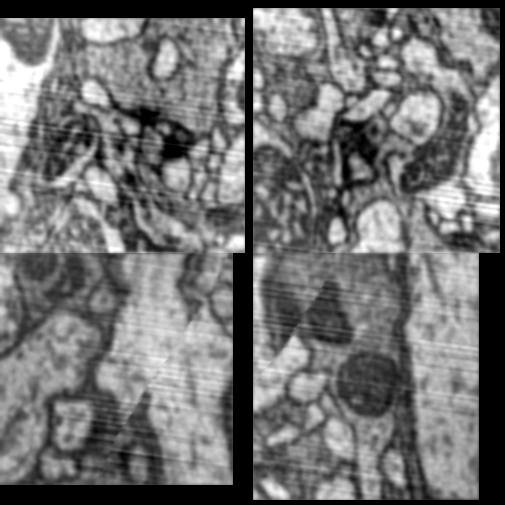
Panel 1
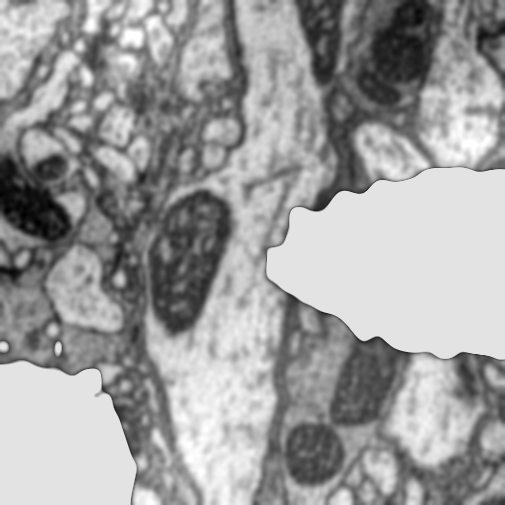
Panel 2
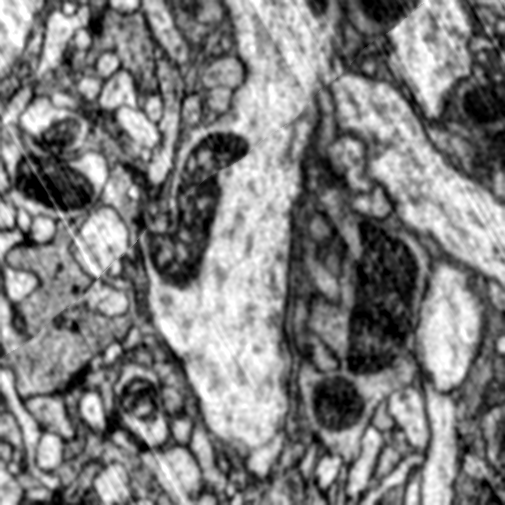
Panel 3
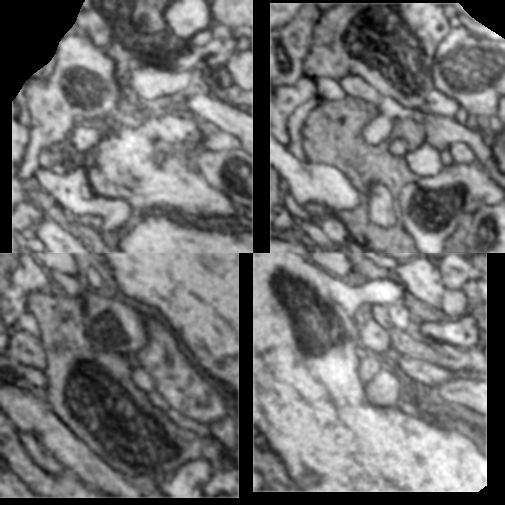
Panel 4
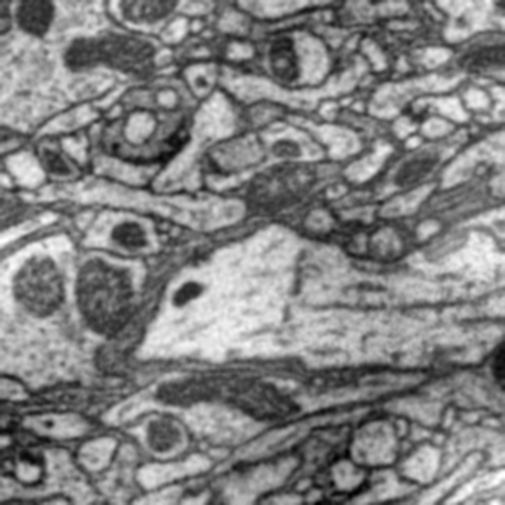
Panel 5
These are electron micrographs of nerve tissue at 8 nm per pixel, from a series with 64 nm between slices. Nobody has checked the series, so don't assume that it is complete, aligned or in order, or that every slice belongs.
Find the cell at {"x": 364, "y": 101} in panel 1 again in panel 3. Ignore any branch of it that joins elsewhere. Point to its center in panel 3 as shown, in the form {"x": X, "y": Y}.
{"x": 133, "y": 122}

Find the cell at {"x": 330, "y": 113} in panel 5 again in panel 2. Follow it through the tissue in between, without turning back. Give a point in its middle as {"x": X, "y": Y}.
{"x": 83, "y": 124}

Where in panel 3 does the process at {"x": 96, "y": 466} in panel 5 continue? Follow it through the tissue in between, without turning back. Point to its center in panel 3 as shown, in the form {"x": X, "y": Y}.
{"x": 326, "y": 471}

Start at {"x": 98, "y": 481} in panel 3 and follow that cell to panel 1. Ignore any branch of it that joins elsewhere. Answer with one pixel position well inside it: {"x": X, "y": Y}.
{"x": 108, "y": 195}

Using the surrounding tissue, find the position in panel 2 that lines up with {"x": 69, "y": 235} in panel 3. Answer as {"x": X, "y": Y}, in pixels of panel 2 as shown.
{"x": 40, "y": 267}

